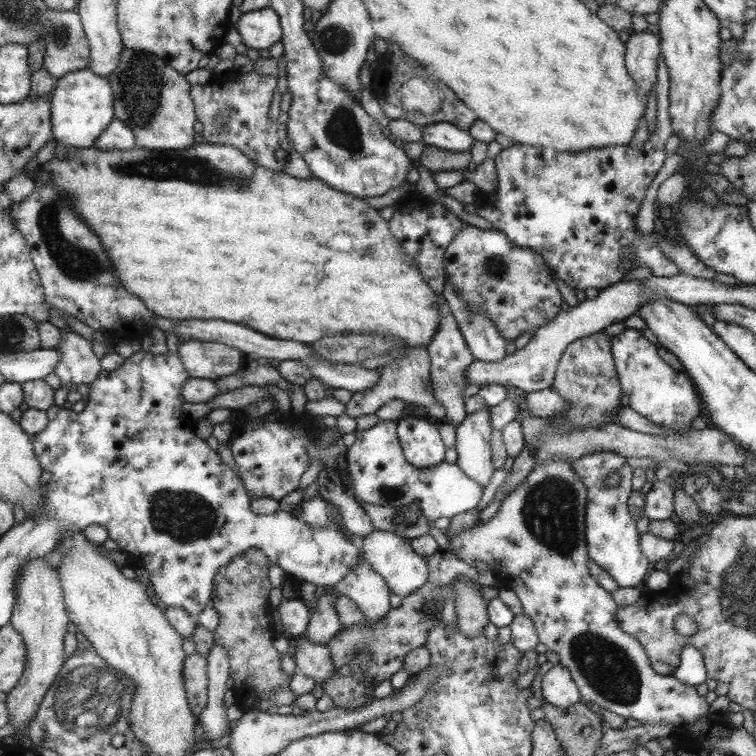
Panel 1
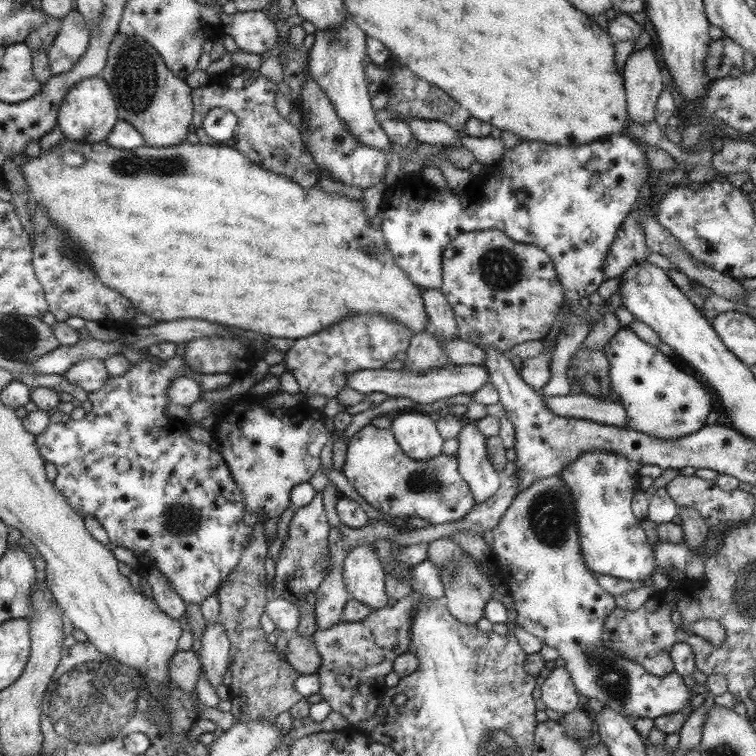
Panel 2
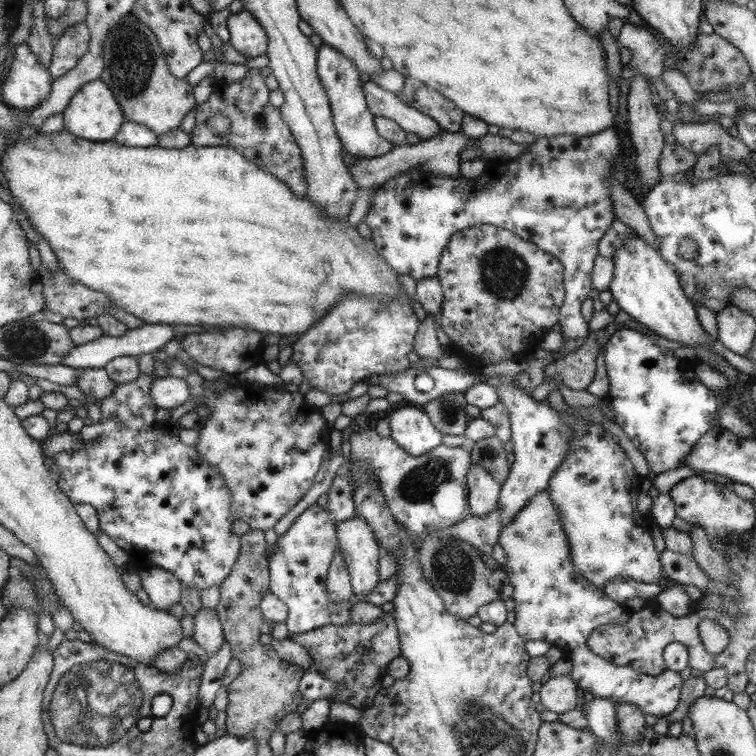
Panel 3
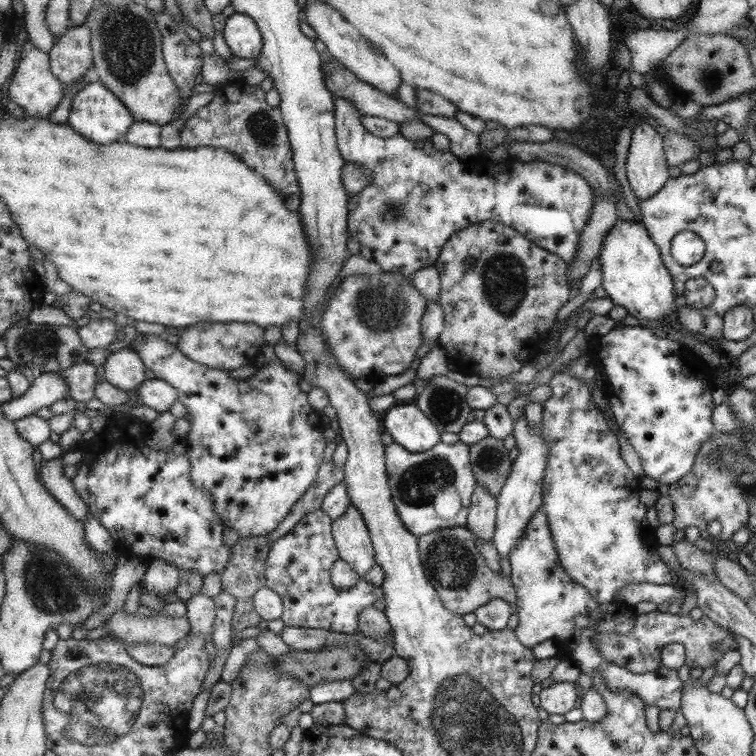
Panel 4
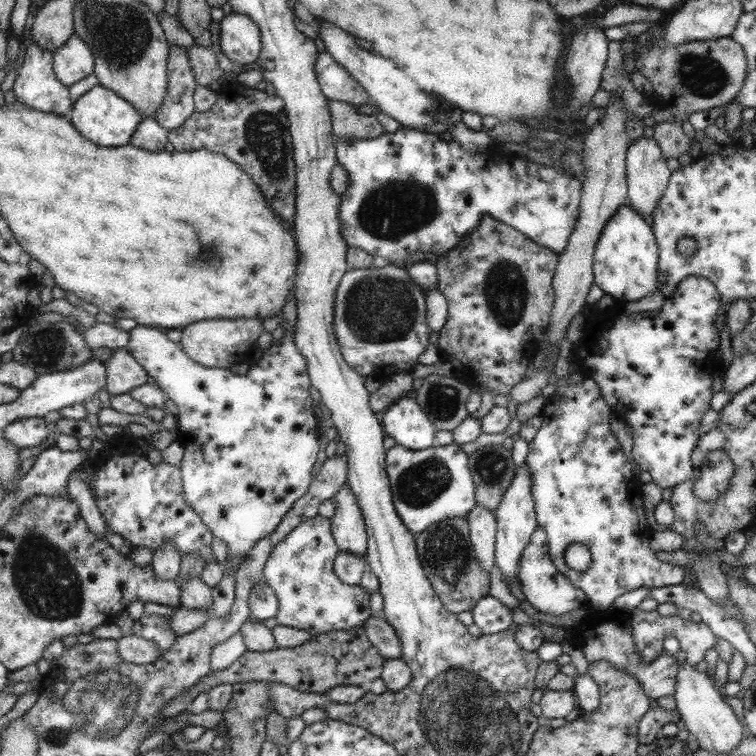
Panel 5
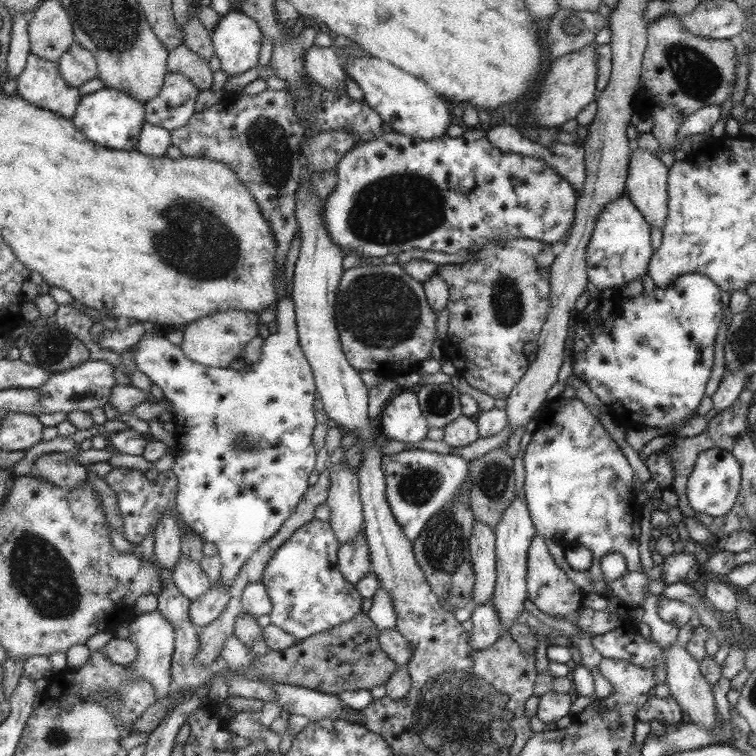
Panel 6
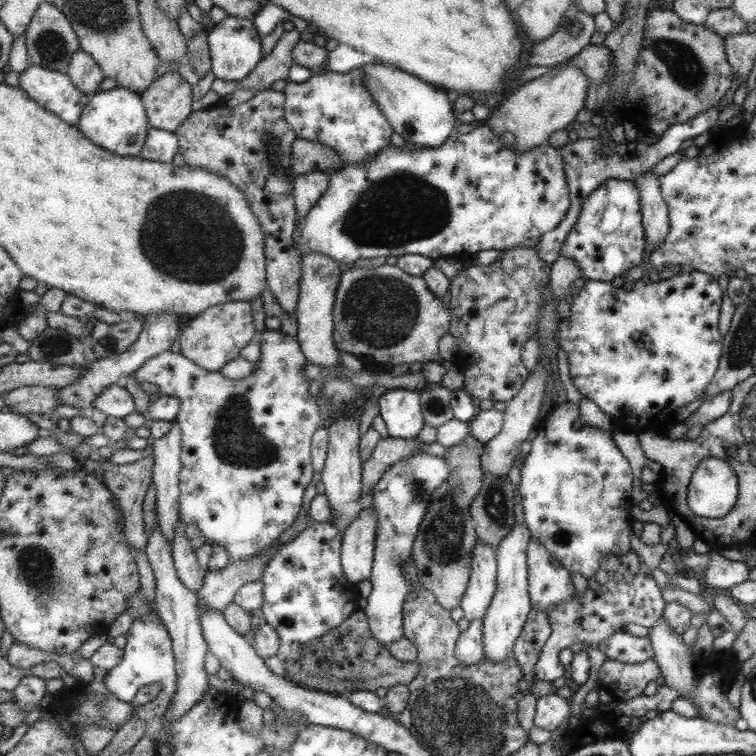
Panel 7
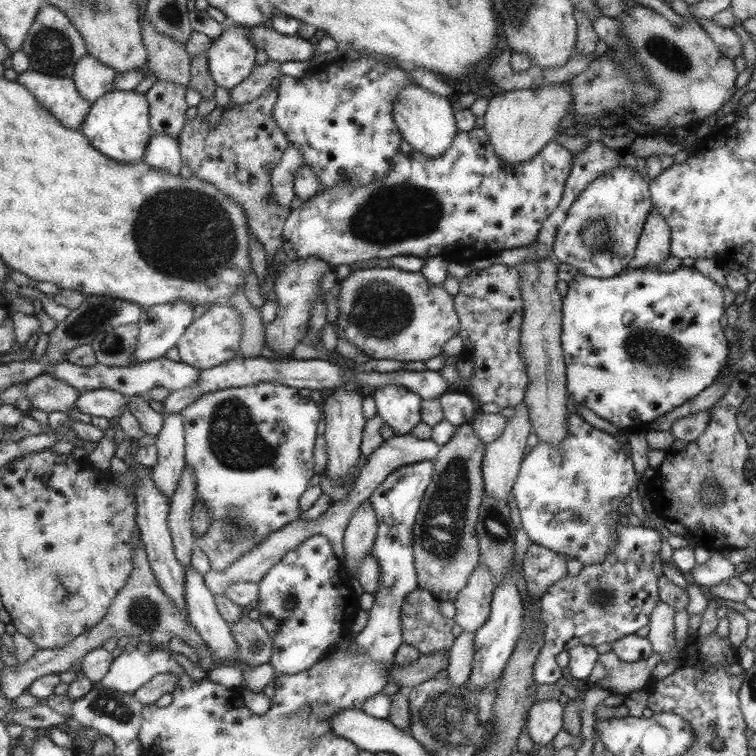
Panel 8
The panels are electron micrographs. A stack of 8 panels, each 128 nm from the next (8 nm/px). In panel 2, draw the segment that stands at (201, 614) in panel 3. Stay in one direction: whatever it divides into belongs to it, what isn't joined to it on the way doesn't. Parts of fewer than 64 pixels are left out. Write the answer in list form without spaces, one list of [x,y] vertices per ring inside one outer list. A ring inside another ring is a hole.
[[[205,622],[200,638],[198,658],[205,678],[215,689],[221,684],[223,674],[229,666],[229,641],[225,631],[217,622]]]

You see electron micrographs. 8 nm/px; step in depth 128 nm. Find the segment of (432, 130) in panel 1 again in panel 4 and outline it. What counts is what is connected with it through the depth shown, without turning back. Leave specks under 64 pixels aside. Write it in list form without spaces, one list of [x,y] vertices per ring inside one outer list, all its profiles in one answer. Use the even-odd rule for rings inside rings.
[[[329,55],[323,58],[323,76],[326,77],[327,91],[331,96],[350,101],[360,114],[384,118],[398,125],[406,120],[418,119],[413,109],[357,79],[351,71]]]

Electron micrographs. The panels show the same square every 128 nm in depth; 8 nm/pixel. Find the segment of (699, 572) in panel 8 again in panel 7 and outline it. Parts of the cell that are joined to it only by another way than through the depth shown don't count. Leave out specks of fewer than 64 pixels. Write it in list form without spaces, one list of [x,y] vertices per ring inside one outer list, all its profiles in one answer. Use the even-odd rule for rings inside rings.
[[[715,550],[710,551],[707,568],[701,569],[705,583],[711,588],[729,588],[747,579],[750,563],[743,561],[731,561],[717,554]]]

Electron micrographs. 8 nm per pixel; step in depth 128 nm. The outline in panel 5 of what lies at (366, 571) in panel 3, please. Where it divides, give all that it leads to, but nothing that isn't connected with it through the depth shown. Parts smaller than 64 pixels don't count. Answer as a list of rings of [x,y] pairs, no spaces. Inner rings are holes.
[[[344,483],[333,494],[331,501],[335,505],[335,513],[330,519],[335,544],[353,556],[364,558],[367,537],[355,494]]]

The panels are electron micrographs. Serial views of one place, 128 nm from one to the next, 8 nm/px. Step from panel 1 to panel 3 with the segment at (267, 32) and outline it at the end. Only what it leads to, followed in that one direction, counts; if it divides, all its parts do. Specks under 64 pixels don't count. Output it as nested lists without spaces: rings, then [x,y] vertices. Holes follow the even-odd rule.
[[[239,10],[230,13],[226,20],[226,28],[230,37],[228,44],[239,54],[249,59],[265,54],[269,38],[265,29],[250,12]]]

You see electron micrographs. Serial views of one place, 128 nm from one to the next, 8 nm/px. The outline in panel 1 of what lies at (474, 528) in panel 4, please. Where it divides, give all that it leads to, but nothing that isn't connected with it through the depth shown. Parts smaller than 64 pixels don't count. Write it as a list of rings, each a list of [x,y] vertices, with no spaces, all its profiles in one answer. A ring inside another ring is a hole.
[[[484,405],[477,407],[476,412],[466,417],[455,428],[455,465],[475,483],[482,485],[482,488],[489,482],[494,470],[490,457],[490,435],[493,426],[490,424],[487,408]]]

